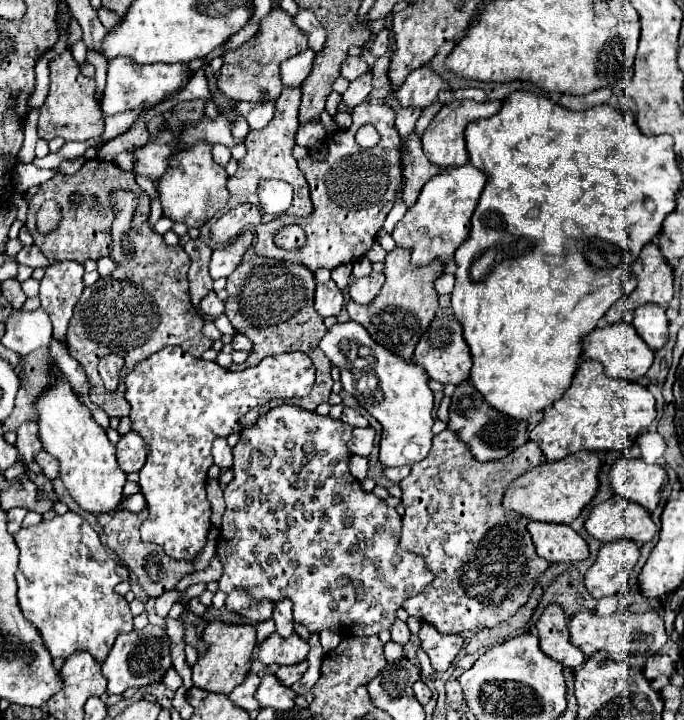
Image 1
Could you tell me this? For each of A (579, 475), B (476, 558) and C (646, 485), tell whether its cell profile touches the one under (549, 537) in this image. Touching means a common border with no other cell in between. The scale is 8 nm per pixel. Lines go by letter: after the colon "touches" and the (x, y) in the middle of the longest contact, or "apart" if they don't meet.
A: touches (548, 522)
B: touches (534, 546)
C: apart

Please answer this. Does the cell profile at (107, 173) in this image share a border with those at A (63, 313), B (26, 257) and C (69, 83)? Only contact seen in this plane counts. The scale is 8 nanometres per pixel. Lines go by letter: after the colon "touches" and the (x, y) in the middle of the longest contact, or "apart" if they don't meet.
A: touches (66, 260)
B: touches (42, 252)
C: apart

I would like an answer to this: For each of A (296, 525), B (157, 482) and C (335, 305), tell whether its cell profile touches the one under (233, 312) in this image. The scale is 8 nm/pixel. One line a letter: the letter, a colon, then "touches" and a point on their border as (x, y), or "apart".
A: touches (304, 408)
B: touches (280, 354)
C: touches (313, 303)

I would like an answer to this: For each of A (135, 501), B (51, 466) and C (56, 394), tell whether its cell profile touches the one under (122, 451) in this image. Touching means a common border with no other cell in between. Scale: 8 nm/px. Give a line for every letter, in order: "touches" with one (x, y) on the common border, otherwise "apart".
A: apart
B: apart
C: touches (118, 462)

